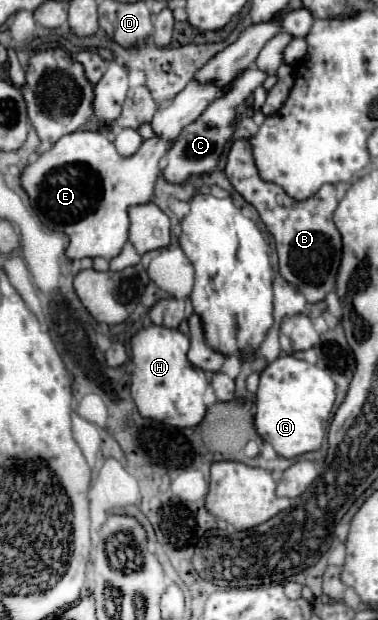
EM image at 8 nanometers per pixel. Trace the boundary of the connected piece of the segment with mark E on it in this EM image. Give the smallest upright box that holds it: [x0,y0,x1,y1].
[21,81,227,261]

